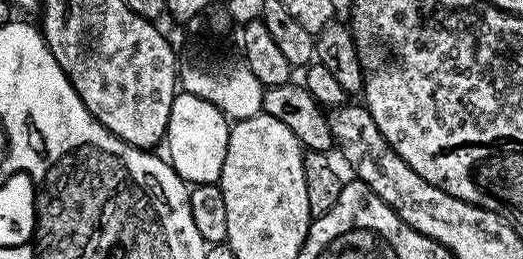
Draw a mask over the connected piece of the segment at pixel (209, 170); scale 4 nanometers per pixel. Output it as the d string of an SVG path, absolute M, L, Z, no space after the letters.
M185 91L175 95L173 110L169 110L165 149L171 167L182 180L192 185L218 183L228 150L230 125L224 113L209 101Z

